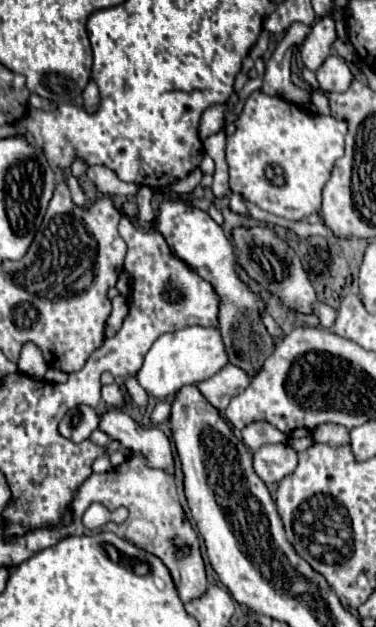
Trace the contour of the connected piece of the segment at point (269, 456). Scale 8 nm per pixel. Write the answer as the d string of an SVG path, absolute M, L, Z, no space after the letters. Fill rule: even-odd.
M266 444L254 454L254 470L266 482L280 482L296 470L298 454L284 444Z

